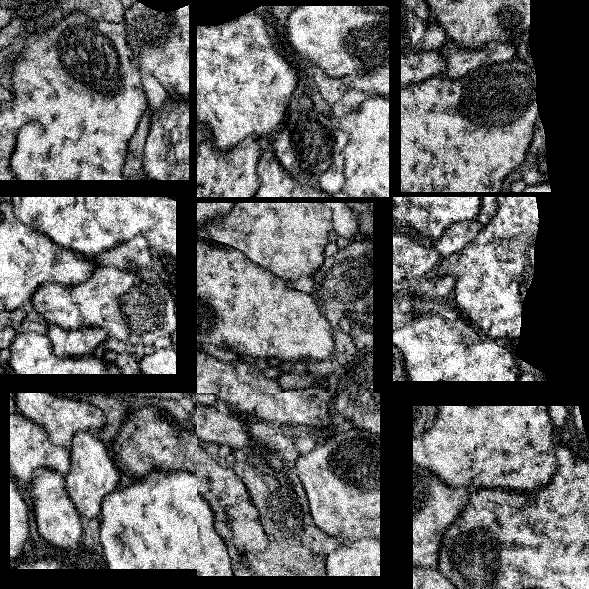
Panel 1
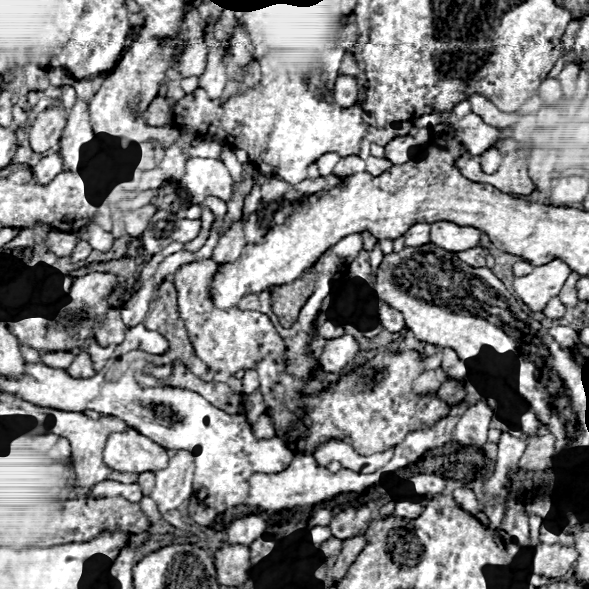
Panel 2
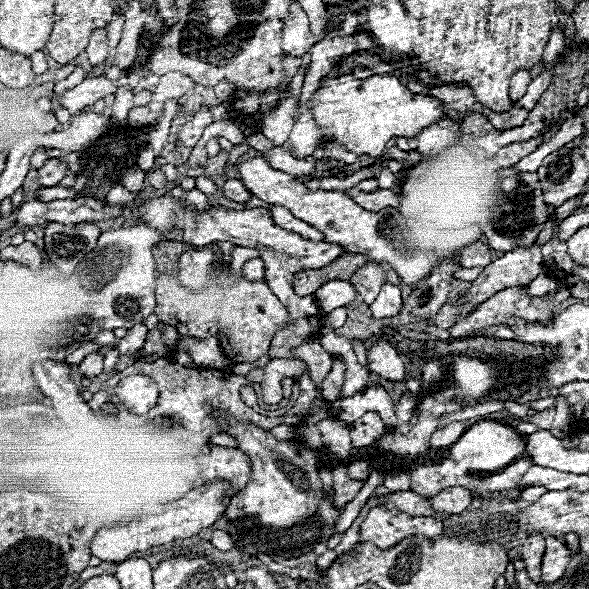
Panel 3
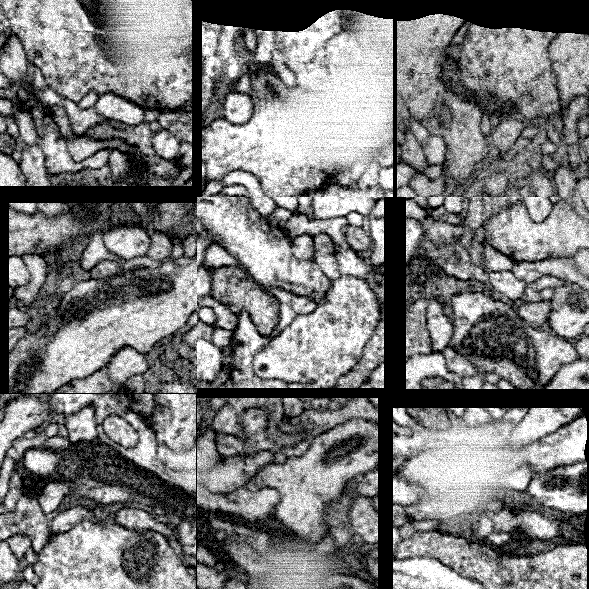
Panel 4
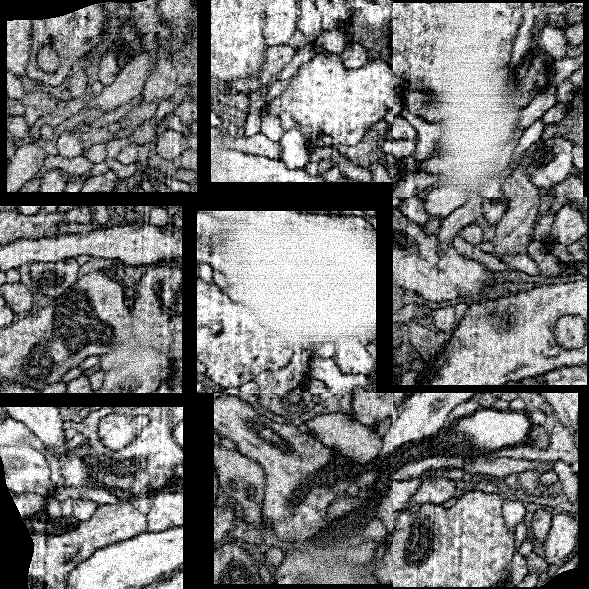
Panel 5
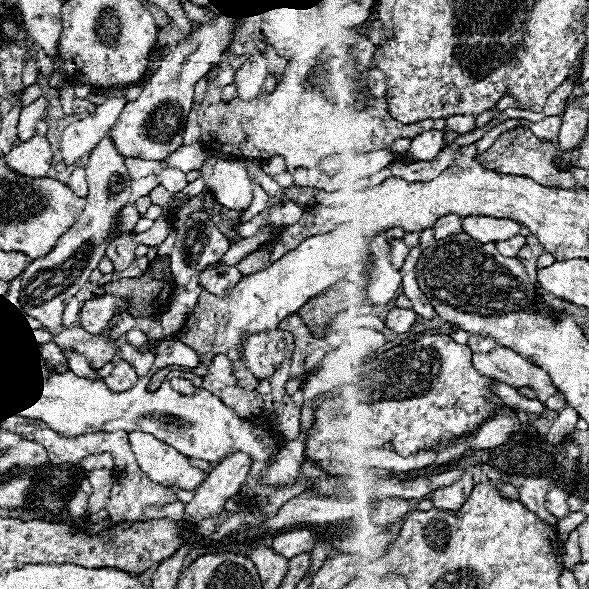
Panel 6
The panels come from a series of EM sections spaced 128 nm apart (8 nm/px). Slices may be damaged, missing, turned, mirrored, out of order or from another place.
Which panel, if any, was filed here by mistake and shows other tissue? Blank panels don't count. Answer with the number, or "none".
1

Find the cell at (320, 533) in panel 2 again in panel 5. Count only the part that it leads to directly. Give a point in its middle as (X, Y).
(374, 530)

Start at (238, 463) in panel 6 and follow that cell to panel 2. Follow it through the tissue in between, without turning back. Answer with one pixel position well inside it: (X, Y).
(174, 485)

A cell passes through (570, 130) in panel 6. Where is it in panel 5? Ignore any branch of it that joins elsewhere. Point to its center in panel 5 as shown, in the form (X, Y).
(513, 234)

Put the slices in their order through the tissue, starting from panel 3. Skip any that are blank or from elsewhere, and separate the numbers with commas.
3, 5, 4, 2, 6

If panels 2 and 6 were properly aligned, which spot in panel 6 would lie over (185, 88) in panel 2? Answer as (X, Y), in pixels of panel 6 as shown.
(214, 106)

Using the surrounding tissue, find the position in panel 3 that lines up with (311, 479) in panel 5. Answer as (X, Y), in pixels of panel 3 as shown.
(285, 475)

